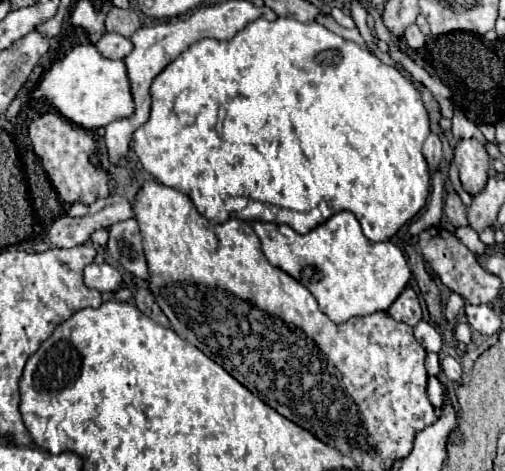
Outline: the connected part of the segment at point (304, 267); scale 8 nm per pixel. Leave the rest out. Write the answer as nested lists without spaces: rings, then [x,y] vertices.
[[[338,212],[320,226],[312,228],[308,234],[298,234],[288,224],[272,222],[252,222],[252,228],[262,242],[262,252],[270,260],[270,264],[284,270],[302,286],[306,286],[318,300],[320,310],[336,324],[342,324],[354,316],[366,316],[378,310],[388,310],[388,306],[400,296],[400,292],[406,288],[412,276],[402,250],[392,242],[370,242],[362,234],[362,228],[352,212]]]

